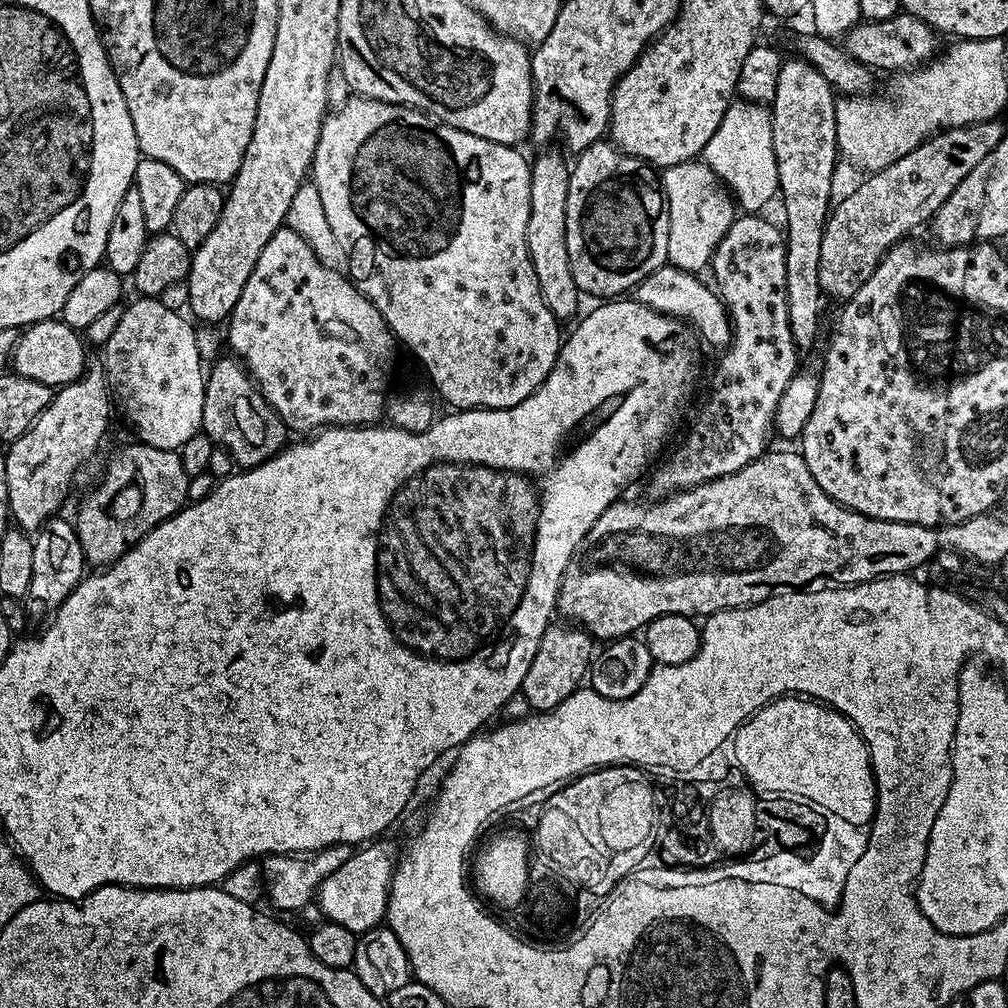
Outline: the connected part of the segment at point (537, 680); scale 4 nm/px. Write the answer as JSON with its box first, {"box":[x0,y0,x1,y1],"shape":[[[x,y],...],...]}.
{"box":[520,622,594,714],"shape":[[[568,622],[549,623],[542,634],[538,650],[530,662],[530,670],[526,670],[526,678],[522,678],[520,692],[526,696],[531,711],[536,714],[553,712],[570,694],[585,683],[594,659],[593,637],[583,628]]]}

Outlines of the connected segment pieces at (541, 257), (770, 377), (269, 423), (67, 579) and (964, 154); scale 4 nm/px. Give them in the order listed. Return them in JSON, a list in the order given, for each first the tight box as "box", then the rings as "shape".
[{"box":[526,152,582,322],"shape":[[[544,152],[531,161],[530,222],[526,226],[526,246],[538,278],[542,302],[557,321],[565,322],[576,312],[582,293],[570,270],[570,254],[566,254],[566,194],[568,193],[569,165],[556,152]]]},{"box":[648,214,798,497],"shape":[[[760,214],[737,215],[712,255],[710,273],[712,272],[713,278],[716,279],[715,291],[732,322],[732,345],[725,350],[724,357],[716,364],[712,389],[709,390],[700,413],[692,420],[692,433],[685,438],[681,448],[667,453],[668,461],[656,473],[651,473],[653,476],[648,488],[653,492],[653,497],[671,496],[674,492],[683,492],[685,488],[705,484],[726,474],[734,474],[742,470],[742,466],[754,462],[769,451],[768,435],[773,435],[774,432],[776,406],[786,386],[790,386],[798,371],[798,347],[787,318],[785,233],[762,217]]]},{"box":[202,358,281,469],"shape":[[[221,358],[207,369],[202,431],[209,436],[213,445],[227,449],[237,469],[255,468],[256,465],[263,464],[268,457],[276,455],[281,447],[281,424],[280,415],[268,405],[260,389],[256,387],[256,381],[249,377],[248,369],[241,361]]]},{"box":[23,518,86,621],"shape":[[[53,518],[35,533],[32,545],[34,546],[34,571],[30,574],[30,590],[28,595],[24,597],[23,607],[28,607],[28,612],[34,619],[43,621],[45,618],[51,617],[62,606],[62,602],[71,592],[79,586],[81,580],[86,575],[86,561],[84,551],[78,542],[78,534],[74,527],[73,521],[60,520],[61,518]]]},{"box":[818,119,1006,302],"shape":[[[1003,119],[983,120],[977,124],[963,124],[961,128],[945,128],[929,136],[922,141],[910,154],[898,158],[890,166],[886,166],[880,172],[871,173],[849,196],[844,196],[840,201],[835,201],[834,207],[829,211],[824,223],[822,234],[821,257],[818,263],[818,282],[820,291],[825,297],[832,300],[846,302],[856,291],[874,274],[874,270],[880,265],[880,261],[888,251],[897,247],[900,240],[907,232],[918,227],[920,223],[931,221],[936,211],[944,205],[946,198],[954,194],[958,182],[1002,142],[1006,134]]]}]

